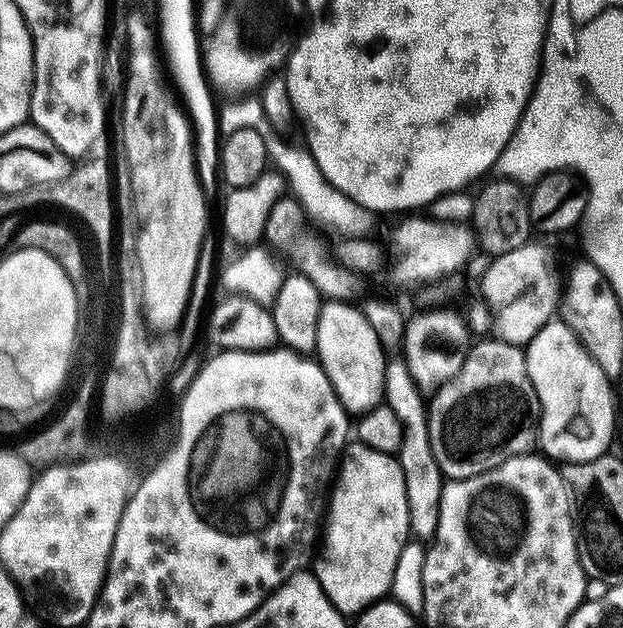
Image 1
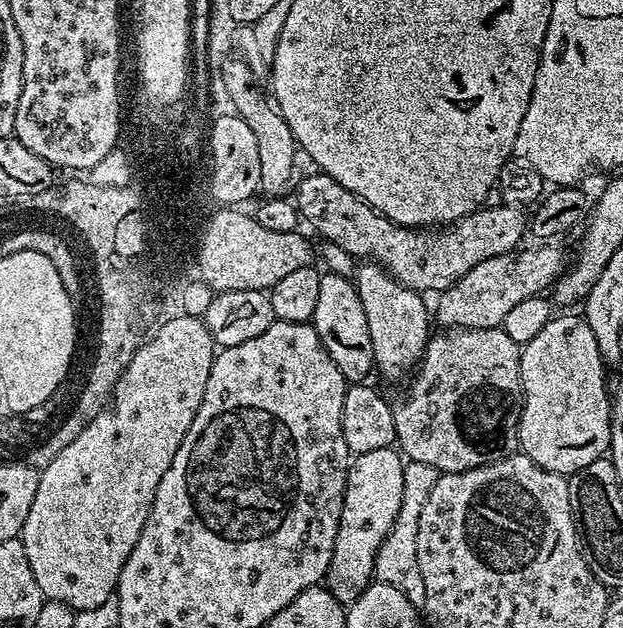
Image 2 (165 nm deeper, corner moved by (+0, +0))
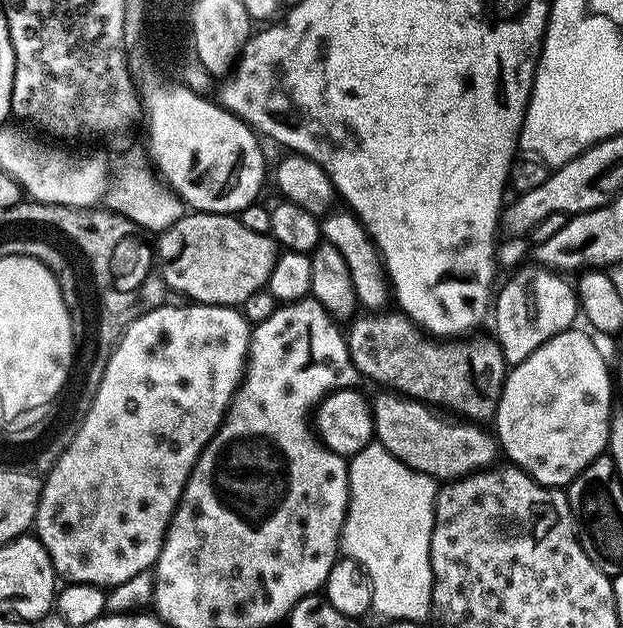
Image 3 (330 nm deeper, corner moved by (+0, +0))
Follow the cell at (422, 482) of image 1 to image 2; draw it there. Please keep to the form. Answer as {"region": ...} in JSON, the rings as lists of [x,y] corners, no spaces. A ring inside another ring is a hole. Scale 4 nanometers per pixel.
{"region":[[[371,262],[357,267],[354,283],[358,298],[362,298],[362,310],[366,310],[370,346],[374,346],[375,371],[381,372],[388,380],[400,380],[404,375],[407,377],[419,365],[430,339],[430,308],[424,305],[425,297],[402,286],[385,268]]]}

